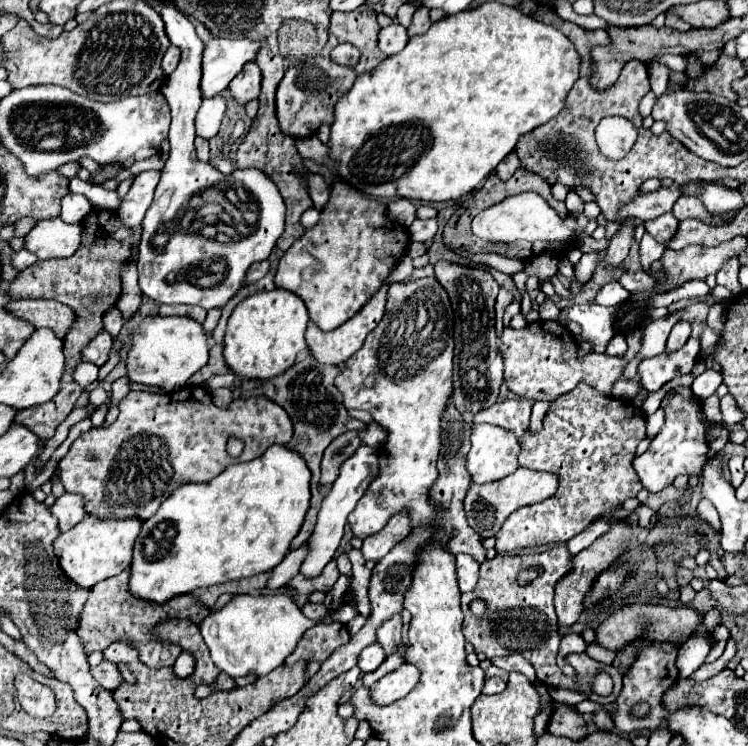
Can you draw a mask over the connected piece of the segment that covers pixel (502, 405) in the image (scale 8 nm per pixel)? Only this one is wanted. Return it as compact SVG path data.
M505 400L477 412L473 418L473 424L487 422L487 424L511 430L515 436L521 436L521 432L525 432L525 428L529 426L529 416L531 416L529 400Z

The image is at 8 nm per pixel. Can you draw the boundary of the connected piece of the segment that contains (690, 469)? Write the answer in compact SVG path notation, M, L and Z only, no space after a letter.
M677 388L673 390L671 394L667 394L663 398L663 408L665 408L665 426L661 428L661 432L651 440L649 448L641 454L641 456L635 456L633 460L633 468L635 472L639 474L639 480L643 484L643 488L647 492L661 492L663 488L667 488L677 474L701 474L703 472L703 466L707 462L707 454L709 454L709 446L705 444L705 424L699 420L699 414L701 414L701 408L697 402L691 402L691 388Z

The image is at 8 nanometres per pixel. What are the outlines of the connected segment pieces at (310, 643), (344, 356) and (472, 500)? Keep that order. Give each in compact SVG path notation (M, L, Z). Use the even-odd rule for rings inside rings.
M333 622L333 624L317 624L303 634L303 638L299 640L297 648L293 650L293 654L287 656L287 664L295 664L299 660L311 662L311 660L327 660L335 648L339 648L341 644L349 642L349 632L343 624Z
M383 284L373 296L371 300L353 316L353 320L347 320L345 324L341 324L341 328L335 328L331 332L321 332L313 322L309 322L307 326L307 332L305 332L305 340L307 340L307 346L313 354L313 358L321 364L331 364L331 366L341 366L345 360L349 360L361 346L363 346L363 340L365 336L379 324L379 320L383 318L385 314L385 302L387 302L387 290L389 286Z
M519 468L505 480L493 482L493 484L471 484L465 496L465 514L469 526L481 536L481 538L491 538L499 532L501 524L507 520L511 512L515 512L521 506L537 504L557 490L557 476L549 472L533 472L527 468Z

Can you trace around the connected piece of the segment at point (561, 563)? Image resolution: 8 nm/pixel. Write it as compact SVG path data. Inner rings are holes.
M555 544L545 552L537 552L537 554L513 554L513 556L497 556L493 560L485 560L479 568L479 580L477 586L467 592L461 594L461 610L465 614L463 620L463 636L469 644L473 644L475 652L483 652L487 658L495 658L495 656L509 656L509 654L521 654L525 656L535 672L539 682L547 684L547 686L559 686L559 688L568 688L585 692L591 698L592 677L597 676L597 672L607 672L613 679L614 689L609 698L613 702L615 696L619 695L622 689L622 674L614 667L609 670L605 664L595 662L593 658L589 658L585 652L581 654L571 654L567 656L567 662L575 668L576 677L569 679L561 668L555 664L555 656L557 656L557 648L561 642L559 636L559 628L557 628L557 616L555 616L555 606L553 606L553 596L555 596L555 584L557 580L561 580L561 576L571 570L571 558L573 554L567 550L565 544ZM531 564L537 564L543 568L543 574L527 586L517 586L515 578L517 572L521 568L527 568ZM473 600L483 600L487 604L487 614L483 618L475 616L469 610L469 604Z

